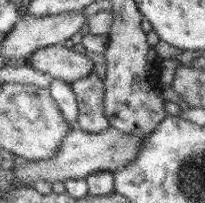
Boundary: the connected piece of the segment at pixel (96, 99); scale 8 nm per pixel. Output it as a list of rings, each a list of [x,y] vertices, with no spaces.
[[[93,73],[69,82],[69,87],[73,89],[77,99],[76,127],[92,133],[109,128],[109,119],[105,115],[105,103],[103,103],[105,96],[103,80]]]

